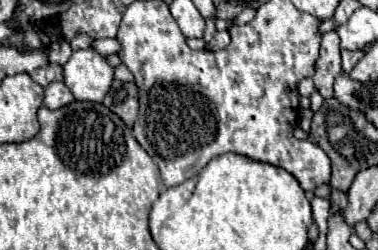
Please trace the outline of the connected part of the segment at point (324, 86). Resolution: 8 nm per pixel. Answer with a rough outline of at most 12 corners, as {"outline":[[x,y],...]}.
{"outline":[[338,34],[322,36],[314,66],[320,96],[332,96],[332,84],[342,74]]}

